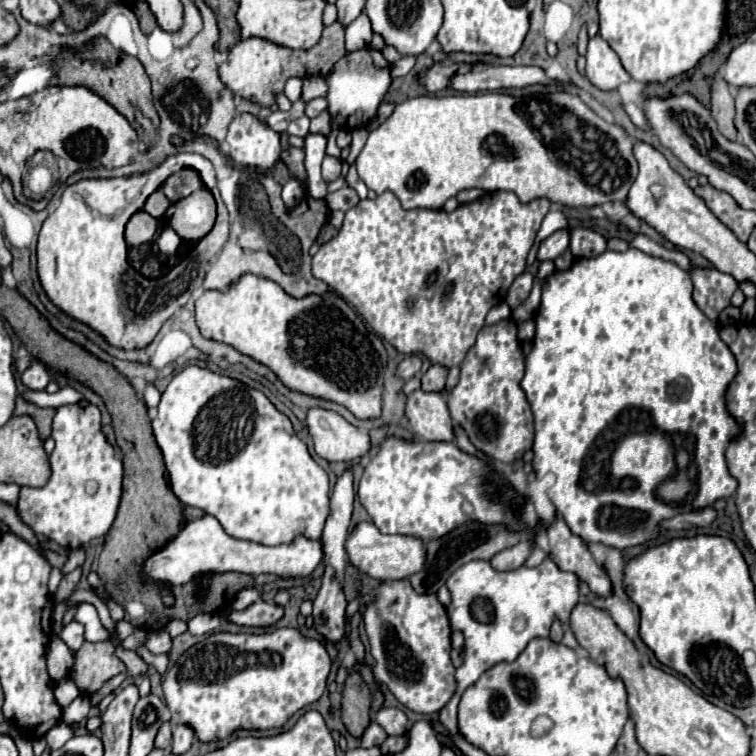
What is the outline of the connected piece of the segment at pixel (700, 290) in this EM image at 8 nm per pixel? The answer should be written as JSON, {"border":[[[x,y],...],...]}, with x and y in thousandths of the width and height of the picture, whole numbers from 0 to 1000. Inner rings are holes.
{"border":[[[925,354],[914,360],[914,370],[919,378],[917,384],[919,402],[933,413],[935,421],[948,426],[948,418],[964,405],[964,397],[970,386],[978,381],[978,376],[972,373],[972,368],[946,354],[940,357]]]}

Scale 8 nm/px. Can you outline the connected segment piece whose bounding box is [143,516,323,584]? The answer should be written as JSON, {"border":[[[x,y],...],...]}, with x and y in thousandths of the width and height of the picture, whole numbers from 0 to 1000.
{"border":[[[269,683],[263,688],[250,688],[245,698],[216,728],[197,735],[189,749],[189,757],[202,767],[221,772],[245,772],[269,757],[324,757],[332,762],[364,759],[369,765],[406,765],[417,757],[425,743],[425,714],[396,709],[382,720],[348,722],[332,714],[313,714],[295,701],[287,685]]]}

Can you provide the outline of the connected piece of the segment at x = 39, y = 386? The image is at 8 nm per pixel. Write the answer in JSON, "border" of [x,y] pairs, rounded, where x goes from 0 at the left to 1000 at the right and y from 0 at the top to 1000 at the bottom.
{"border":[[[41,474],[38,487],[28,495],[28,505],[38,516],[60,516],[60,511],[65,508],[65,492],[62,492],[62,487],[54,479]]]}

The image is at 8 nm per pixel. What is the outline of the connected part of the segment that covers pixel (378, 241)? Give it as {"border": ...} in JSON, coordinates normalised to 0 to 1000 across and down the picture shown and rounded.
{"border":[[[507,254],[456,280],[454,304],[414,339],[414,362],[470,405],[483,426],[525,466],[560,468],[570,481],[599,487],[628,455],[644,413],[668,397],[673,378],[694,357],[697,336],[726,275],[729,267],[721,262],[692,270],[679,254],[647,254],[628,267],[610,270],[602,280],[533,278],[522,257]]]}

